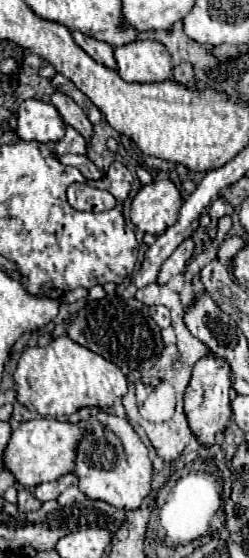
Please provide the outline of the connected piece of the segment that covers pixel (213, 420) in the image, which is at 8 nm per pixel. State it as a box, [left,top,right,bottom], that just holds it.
[185,354,231,448]

